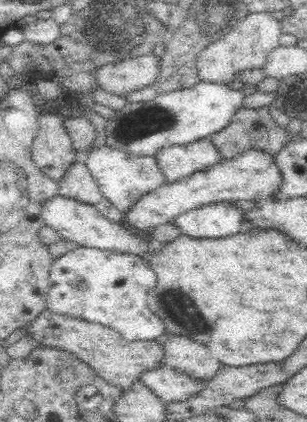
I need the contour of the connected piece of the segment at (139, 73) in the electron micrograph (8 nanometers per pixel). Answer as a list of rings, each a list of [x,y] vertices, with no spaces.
[[[150,52],[142,56],[107,63],[96,70],[99,88],[115,96],[152,85],[163,71],[162,59]]]

